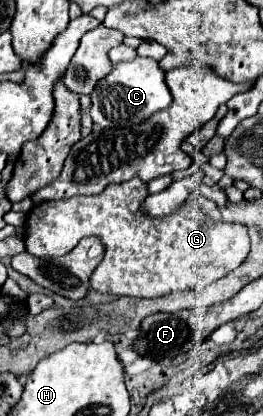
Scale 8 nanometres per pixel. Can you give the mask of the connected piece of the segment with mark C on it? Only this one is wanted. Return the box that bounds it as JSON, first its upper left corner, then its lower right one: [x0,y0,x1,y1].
[90,58,172,128]

